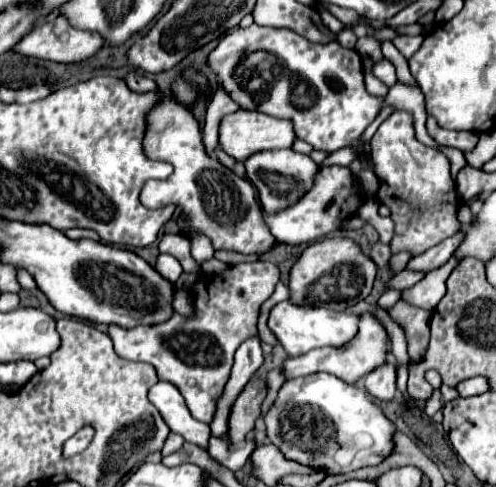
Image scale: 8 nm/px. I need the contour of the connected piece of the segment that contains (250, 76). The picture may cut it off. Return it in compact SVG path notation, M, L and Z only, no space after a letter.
M253 23L247 29L237 27L227 33L215 51L211 51L209 67L219 75L223 87L239 107L291 119L297 139L311 143L315 149L333 153L347 145L357 147L357 139L365 127L373 123L377 113L387 105L395 105L395 109L413 113L417 139L427 147L435 147L451 161L453 177L467 163L461 151L439 145L427 133L425 99L417 87L397 83L389 89L389 95L379 101L367 93L360 54L354 49L341 47L337 41L319 45L289 29L273 29Z

